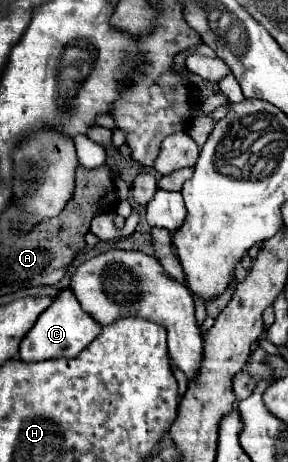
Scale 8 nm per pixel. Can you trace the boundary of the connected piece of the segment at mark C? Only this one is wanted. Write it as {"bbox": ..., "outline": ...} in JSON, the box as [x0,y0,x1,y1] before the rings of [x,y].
{"bbox":[20,289,102,363],"outline":[[[64,289],[54,299],[54,303],[38,317],[32,331],[24,337],[20,345],[20,359],[30,363],[30,361],[56,359],[56,357],[76,357],[84,347],[88,347],[100,335],[100,331],[102,327],[86,311],[82,311],[72,289]]]}

